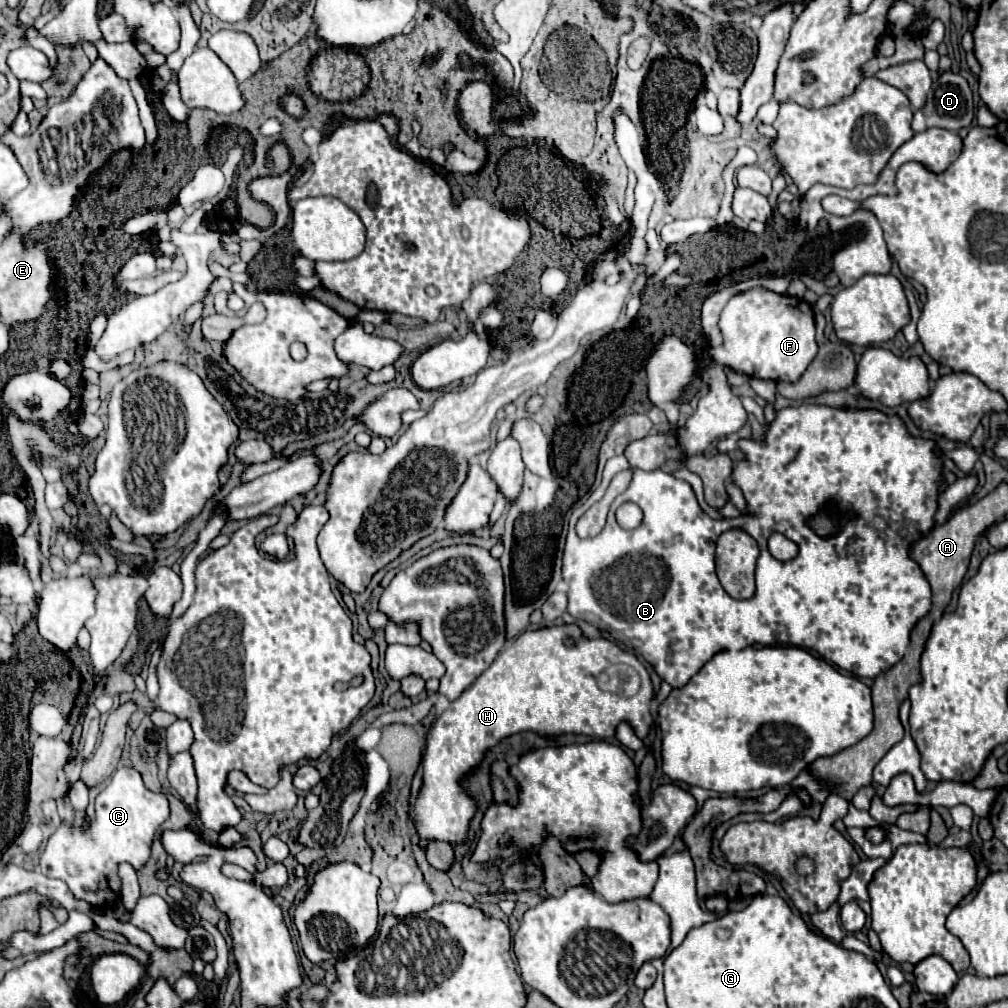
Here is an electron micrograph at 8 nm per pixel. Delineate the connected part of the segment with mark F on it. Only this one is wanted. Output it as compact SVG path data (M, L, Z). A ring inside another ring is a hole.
M751 288L733 296L721 312L723 344L711 350L713 360L751 378L797 382L817 354L811 306L795 296L781 296L767 288Z

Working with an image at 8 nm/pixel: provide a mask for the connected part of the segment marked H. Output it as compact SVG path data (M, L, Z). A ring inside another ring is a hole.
M575 624L551 626L533 632L523 632L511 644L503 648L503 652L493 660L493 664L457 698L451 706L435 720L429 738L427 750L423 758L423 776L421 788L413 804L413 824L417 828L419 846L427 850L427 844L433 840L441 840L447 844L465 844L469 840L469 824L477 814L477 798L463 790L463 780L475 772L491 746L497 746L503 738L513 736L517 732L531 730L539 736L561 736L561 734L587 734L593 738L611 738L615 734L617 724L629 722L637 736L645 740L653 726L651 716L651 700L653 700L653 684L645 666L629 652L623 652L617 644L609 640L587 640L583 632ZM611 664L627 664L637 670L641 676L641 688L631 698L621 698L611 692L601 692L597 686L597 674Z

